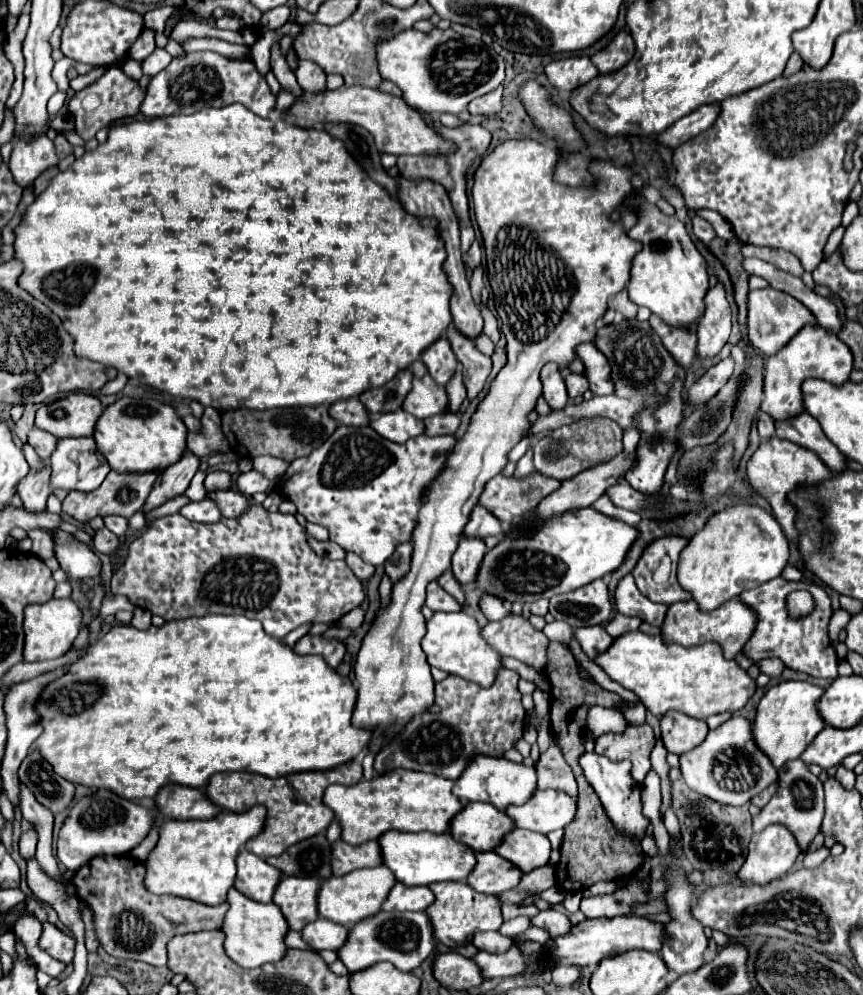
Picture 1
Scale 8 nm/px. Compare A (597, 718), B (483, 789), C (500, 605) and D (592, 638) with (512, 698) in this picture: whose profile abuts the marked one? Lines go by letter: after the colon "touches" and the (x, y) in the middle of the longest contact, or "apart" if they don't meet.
A: apart
B: touches (476, 757)
C: apart
D: apart

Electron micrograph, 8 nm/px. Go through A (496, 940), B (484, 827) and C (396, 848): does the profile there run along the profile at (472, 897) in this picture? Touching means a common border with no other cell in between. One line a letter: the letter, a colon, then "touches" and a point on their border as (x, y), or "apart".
A: touches (483, 931)
B: apart
C: touches (448, 881)

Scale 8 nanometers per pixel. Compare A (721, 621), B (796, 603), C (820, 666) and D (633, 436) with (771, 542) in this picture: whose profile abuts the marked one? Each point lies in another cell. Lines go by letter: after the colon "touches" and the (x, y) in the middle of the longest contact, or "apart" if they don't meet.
A: touches (715, 608)
B: apart
C: touches (758, 586)
D: apart

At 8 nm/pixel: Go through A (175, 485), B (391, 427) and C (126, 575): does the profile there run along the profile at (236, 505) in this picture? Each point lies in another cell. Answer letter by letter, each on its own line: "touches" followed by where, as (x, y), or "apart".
A: apart
B: apart
C: touches (241, 514)

